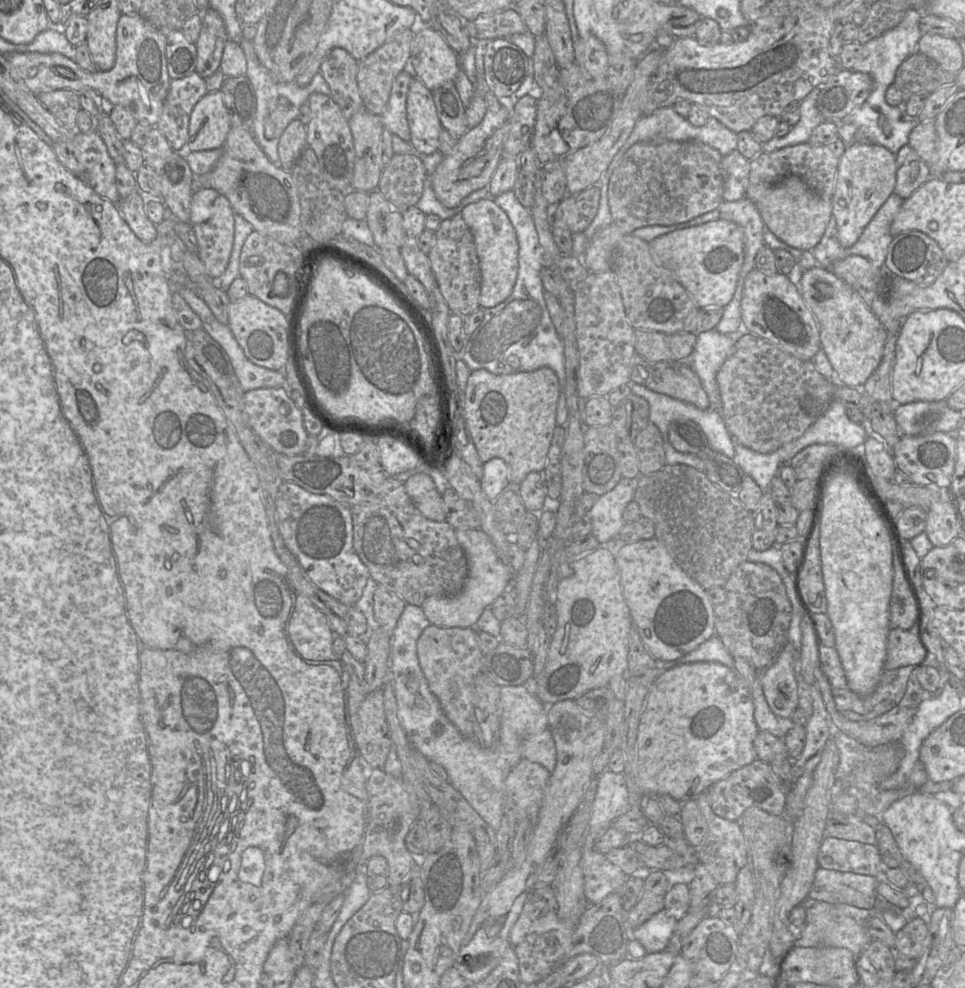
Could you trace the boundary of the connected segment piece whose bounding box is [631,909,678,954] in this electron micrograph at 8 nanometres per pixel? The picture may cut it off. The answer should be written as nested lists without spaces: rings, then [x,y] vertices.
[[[662,909],[640,926],[633,928],[631,939],[638,940],[647,954],[664,951],[677,922],[677,919],[669,915],[665,909]]]

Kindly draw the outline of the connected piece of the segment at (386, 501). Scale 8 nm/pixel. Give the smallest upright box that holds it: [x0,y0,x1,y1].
[351,476,468,606]

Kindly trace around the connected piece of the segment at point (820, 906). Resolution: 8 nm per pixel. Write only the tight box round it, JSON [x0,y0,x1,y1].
[794,896,882,959]

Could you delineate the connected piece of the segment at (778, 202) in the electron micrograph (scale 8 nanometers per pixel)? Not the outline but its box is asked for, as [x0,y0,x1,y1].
[754,175,832,251]

